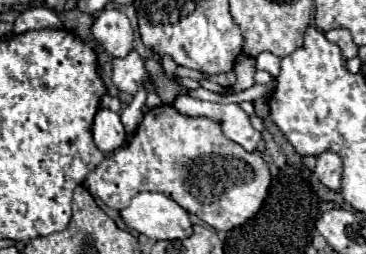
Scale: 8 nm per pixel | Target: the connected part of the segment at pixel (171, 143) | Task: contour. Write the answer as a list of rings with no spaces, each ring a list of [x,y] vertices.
[[[160,105],[144,115],[144,121],[132,135],[128,147],[116,149],[112,155],[106,155],[104,161],[88,173],[84,185],[94,197],[100,197],[108,207],[116,211],[126,209],[126,205],[130,205],[130,199],[142,191],[164,193],[216,231],[230,231],[238,225],[244,225],[262,207],[264,199],[268,197],[270,169],[256,151],[248,153],[242,145],[224,137],[216,121],[208,117],[186,117],[172,105]]]

